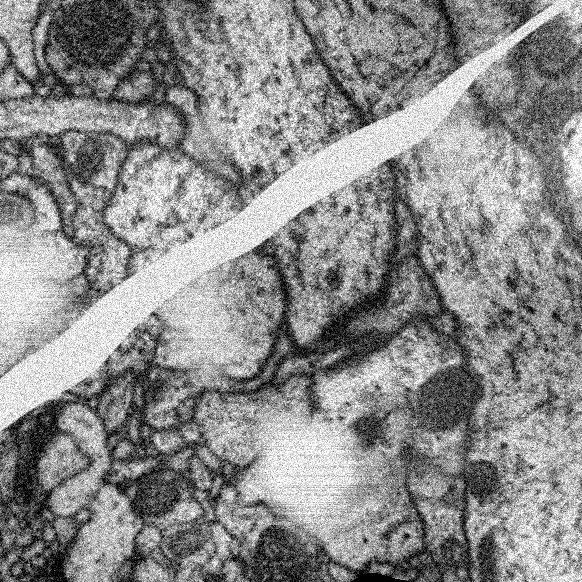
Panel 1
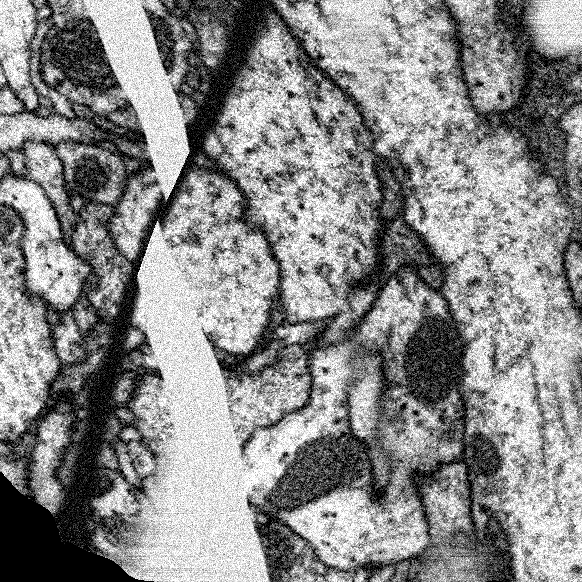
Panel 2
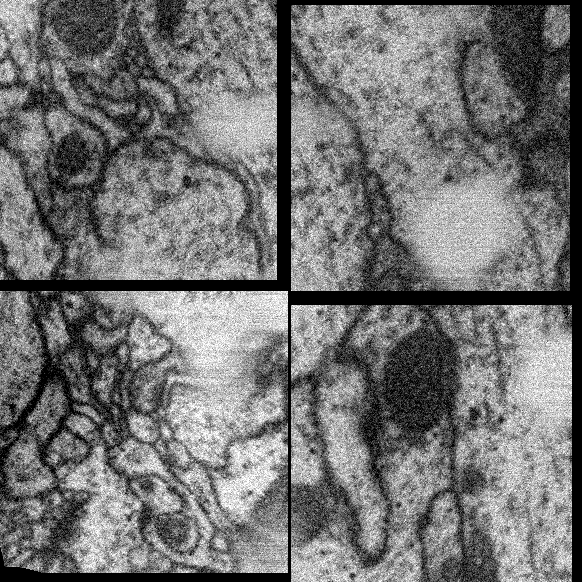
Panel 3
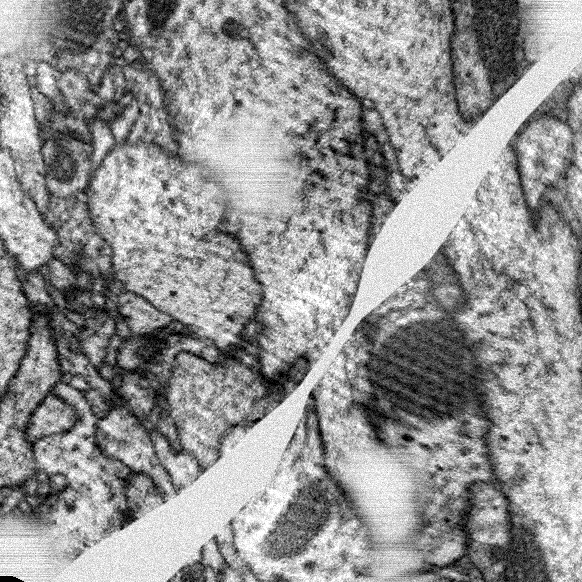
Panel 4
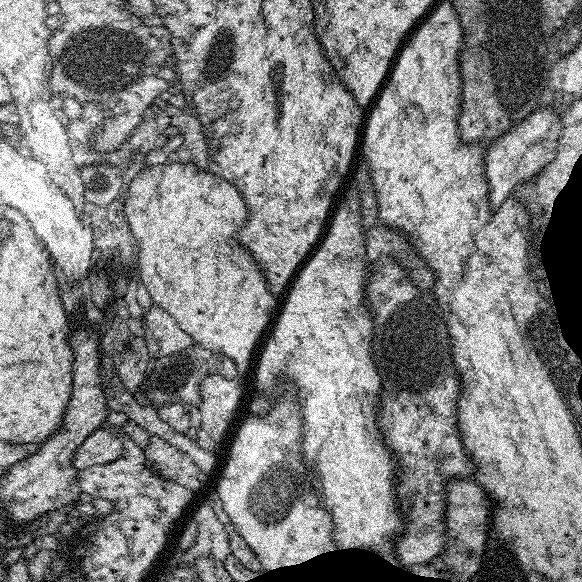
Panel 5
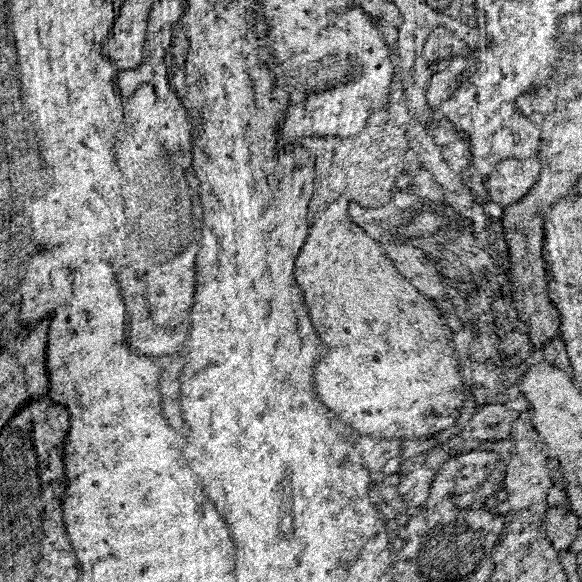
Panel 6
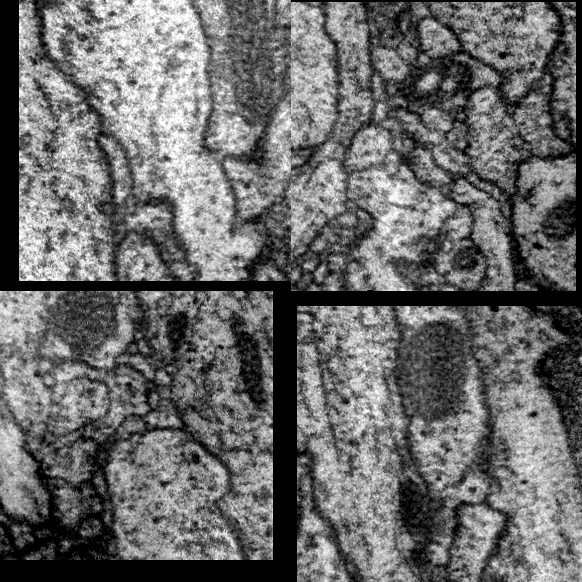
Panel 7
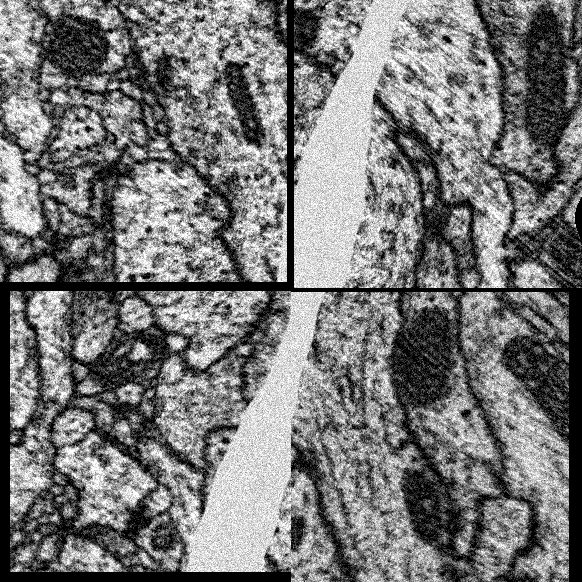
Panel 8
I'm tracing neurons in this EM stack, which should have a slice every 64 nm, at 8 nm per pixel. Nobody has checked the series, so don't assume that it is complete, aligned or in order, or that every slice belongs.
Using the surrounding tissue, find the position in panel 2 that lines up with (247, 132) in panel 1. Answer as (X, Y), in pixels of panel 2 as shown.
(233, 131)

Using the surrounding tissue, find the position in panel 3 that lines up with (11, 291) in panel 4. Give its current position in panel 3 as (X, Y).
(24, 316)

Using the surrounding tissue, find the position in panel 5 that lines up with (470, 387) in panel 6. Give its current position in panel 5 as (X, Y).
(126, 222)

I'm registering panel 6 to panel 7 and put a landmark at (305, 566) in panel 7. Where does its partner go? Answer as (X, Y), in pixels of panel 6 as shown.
(316, 24)

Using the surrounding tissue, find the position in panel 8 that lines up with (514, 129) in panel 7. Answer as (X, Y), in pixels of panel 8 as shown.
(202, 393)

